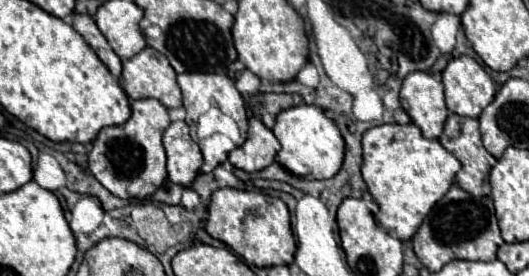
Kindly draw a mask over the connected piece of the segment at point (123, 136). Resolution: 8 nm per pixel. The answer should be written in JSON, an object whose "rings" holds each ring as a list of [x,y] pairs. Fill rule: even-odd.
{"rings":[[[154,98],[134,100],[130,104],[131,117],[122,126],[108,126],[98,132],[94,140],[94,148],[88,154],[88,170],[96,176],[96,180],[108,188],[114,196],[130,200],[128,184],[130,184],[130,168],[132,180],[138,176],[148,178],[148,196],[152,196],[167,178],[166,152],[162,146],[162,132],[168,128],[170,118],[168,110]]]}

